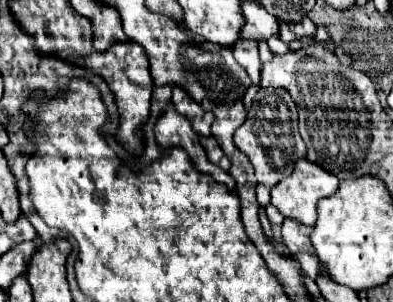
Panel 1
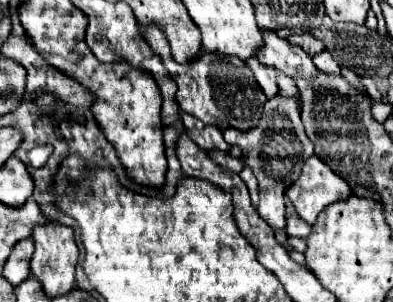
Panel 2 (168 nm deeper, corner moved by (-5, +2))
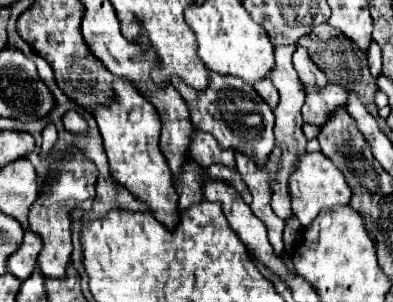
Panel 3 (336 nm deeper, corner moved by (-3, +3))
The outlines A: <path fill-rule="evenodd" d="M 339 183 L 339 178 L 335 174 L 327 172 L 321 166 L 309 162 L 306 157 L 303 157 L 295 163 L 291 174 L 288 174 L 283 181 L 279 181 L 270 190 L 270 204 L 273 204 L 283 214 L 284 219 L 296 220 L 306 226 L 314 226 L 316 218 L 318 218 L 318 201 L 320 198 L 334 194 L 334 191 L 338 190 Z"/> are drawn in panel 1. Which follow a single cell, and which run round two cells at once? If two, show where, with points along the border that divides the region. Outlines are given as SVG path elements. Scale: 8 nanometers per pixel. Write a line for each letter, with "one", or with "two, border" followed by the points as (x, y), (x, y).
A: one

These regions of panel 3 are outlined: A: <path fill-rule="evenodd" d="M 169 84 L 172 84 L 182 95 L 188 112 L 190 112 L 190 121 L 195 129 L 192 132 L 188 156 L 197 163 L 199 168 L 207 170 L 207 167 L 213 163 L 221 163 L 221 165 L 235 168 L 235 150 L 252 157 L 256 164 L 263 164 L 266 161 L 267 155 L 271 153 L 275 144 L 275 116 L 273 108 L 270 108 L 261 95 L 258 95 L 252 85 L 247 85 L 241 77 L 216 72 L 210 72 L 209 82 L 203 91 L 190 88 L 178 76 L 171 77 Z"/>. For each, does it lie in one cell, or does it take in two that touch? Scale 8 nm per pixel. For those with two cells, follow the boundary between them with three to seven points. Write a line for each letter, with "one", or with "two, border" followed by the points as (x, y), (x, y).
A: two, border (195, 128), (209, 132), (222, 147), (234, 150)

